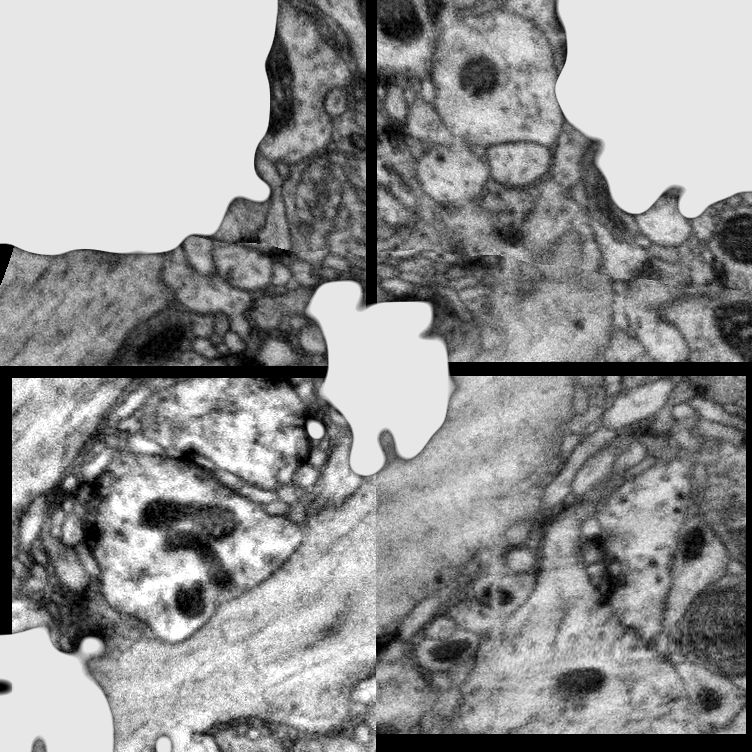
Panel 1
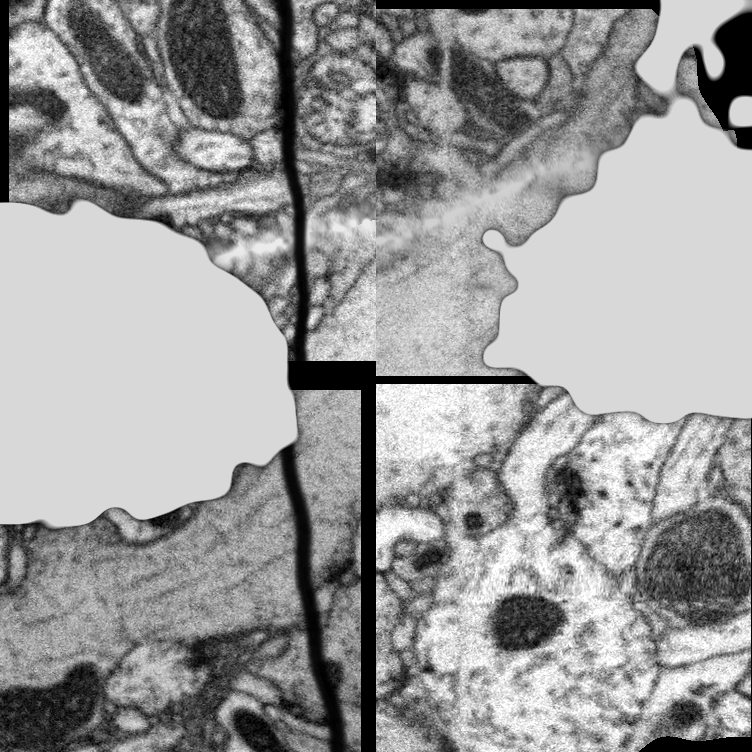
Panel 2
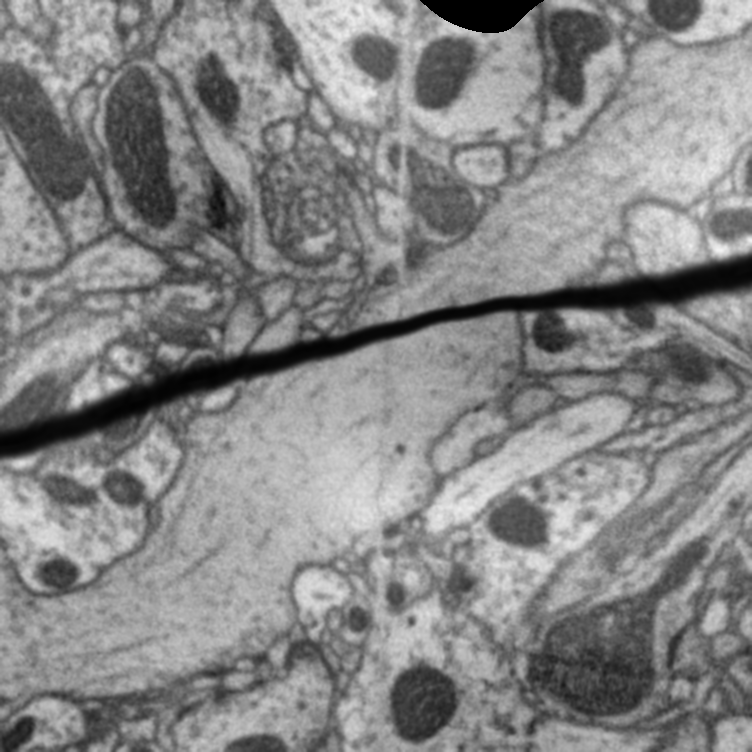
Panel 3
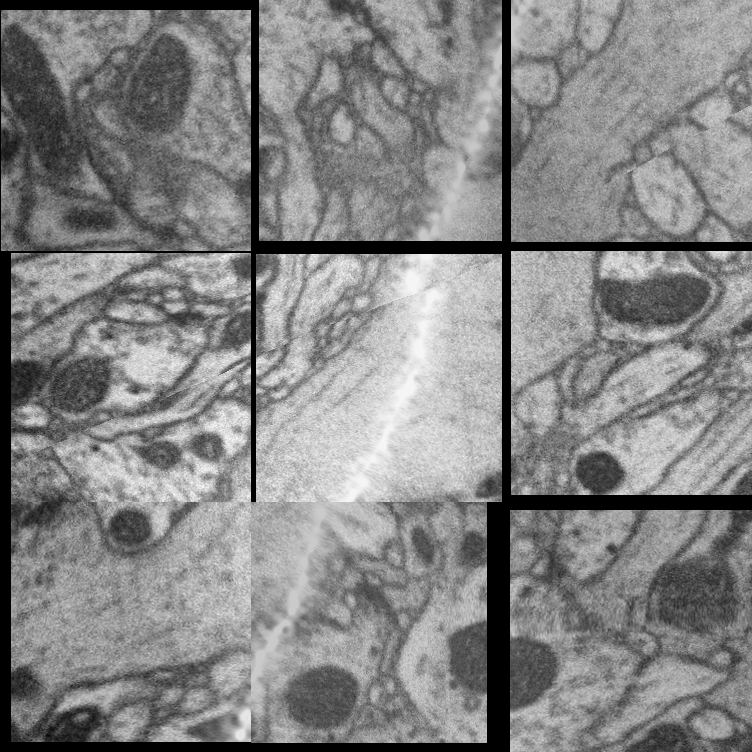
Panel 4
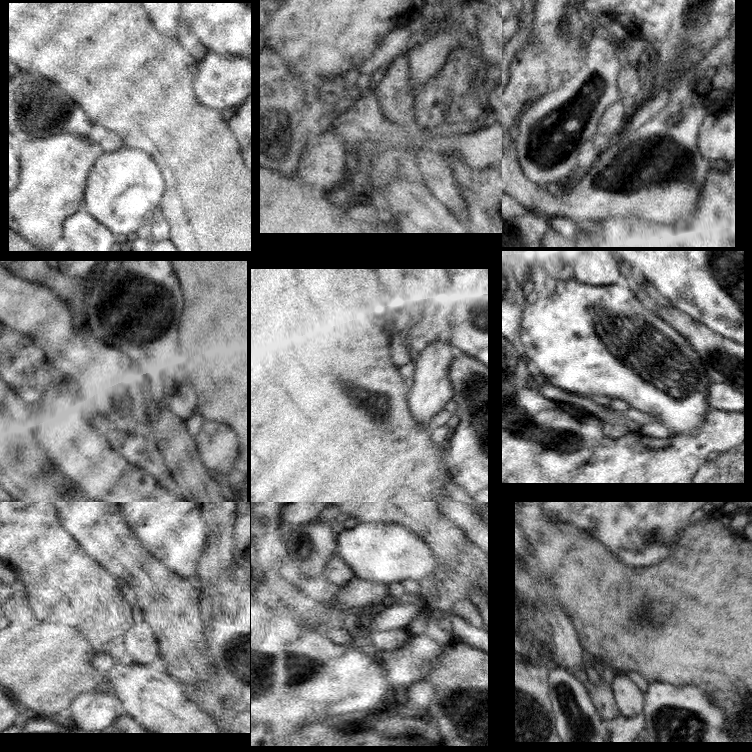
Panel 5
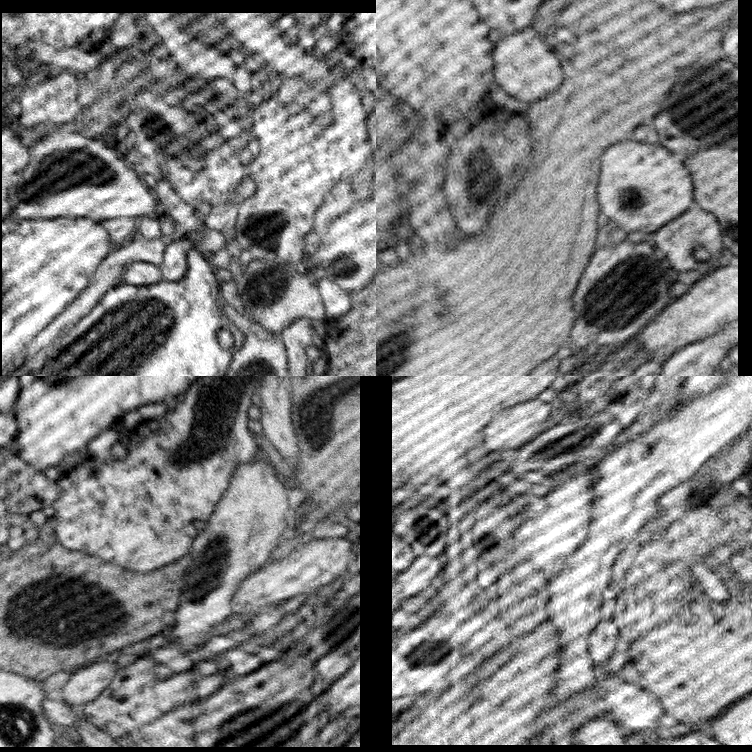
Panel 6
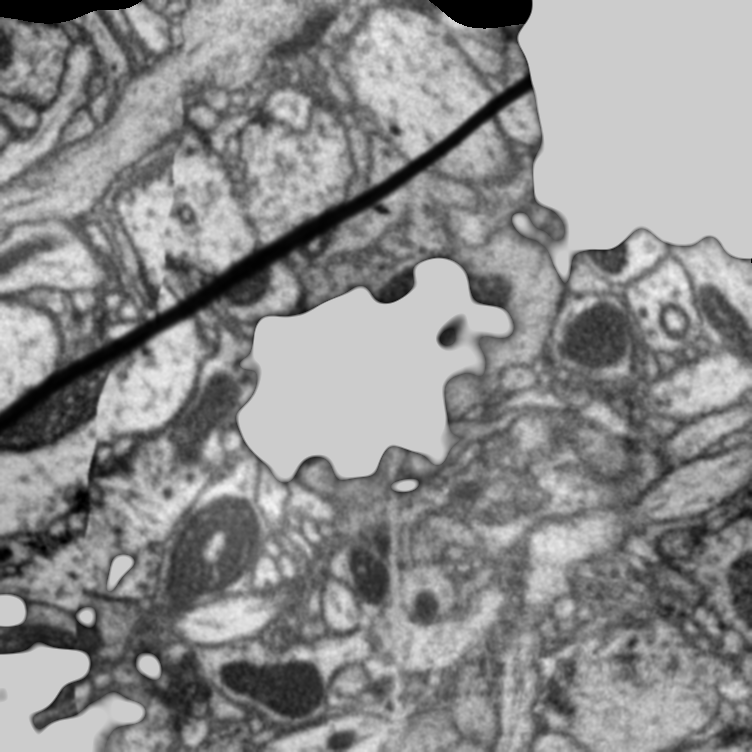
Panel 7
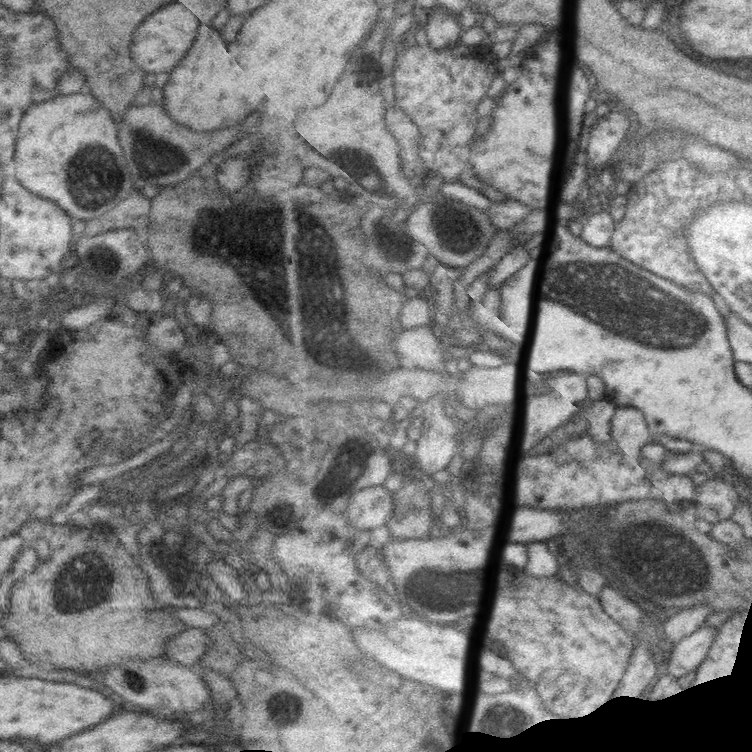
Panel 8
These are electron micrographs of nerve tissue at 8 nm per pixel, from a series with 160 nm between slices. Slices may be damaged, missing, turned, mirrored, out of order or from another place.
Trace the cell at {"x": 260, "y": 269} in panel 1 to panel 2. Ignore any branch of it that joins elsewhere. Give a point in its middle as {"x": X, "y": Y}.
{"x": 217, "y": 152}

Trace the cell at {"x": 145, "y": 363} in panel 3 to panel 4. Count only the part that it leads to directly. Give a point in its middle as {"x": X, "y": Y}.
{"x": 133, "y": 312}

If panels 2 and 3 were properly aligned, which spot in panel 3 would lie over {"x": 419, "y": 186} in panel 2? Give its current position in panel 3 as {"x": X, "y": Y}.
{"x": 376, "y": 282}

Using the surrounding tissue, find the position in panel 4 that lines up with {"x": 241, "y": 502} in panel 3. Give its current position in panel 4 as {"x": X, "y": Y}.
{"x": 299, "y": 463}

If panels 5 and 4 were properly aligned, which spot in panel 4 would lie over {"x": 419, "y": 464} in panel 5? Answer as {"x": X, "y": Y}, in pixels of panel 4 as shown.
{"x": 290, "y": 439}

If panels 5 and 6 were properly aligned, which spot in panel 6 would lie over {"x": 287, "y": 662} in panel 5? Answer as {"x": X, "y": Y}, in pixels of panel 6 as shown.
{"x": 450, "y": 645}

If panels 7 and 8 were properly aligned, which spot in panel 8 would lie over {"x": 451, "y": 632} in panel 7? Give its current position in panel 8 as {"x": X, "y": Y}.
{"x": 252, "y": 540}

